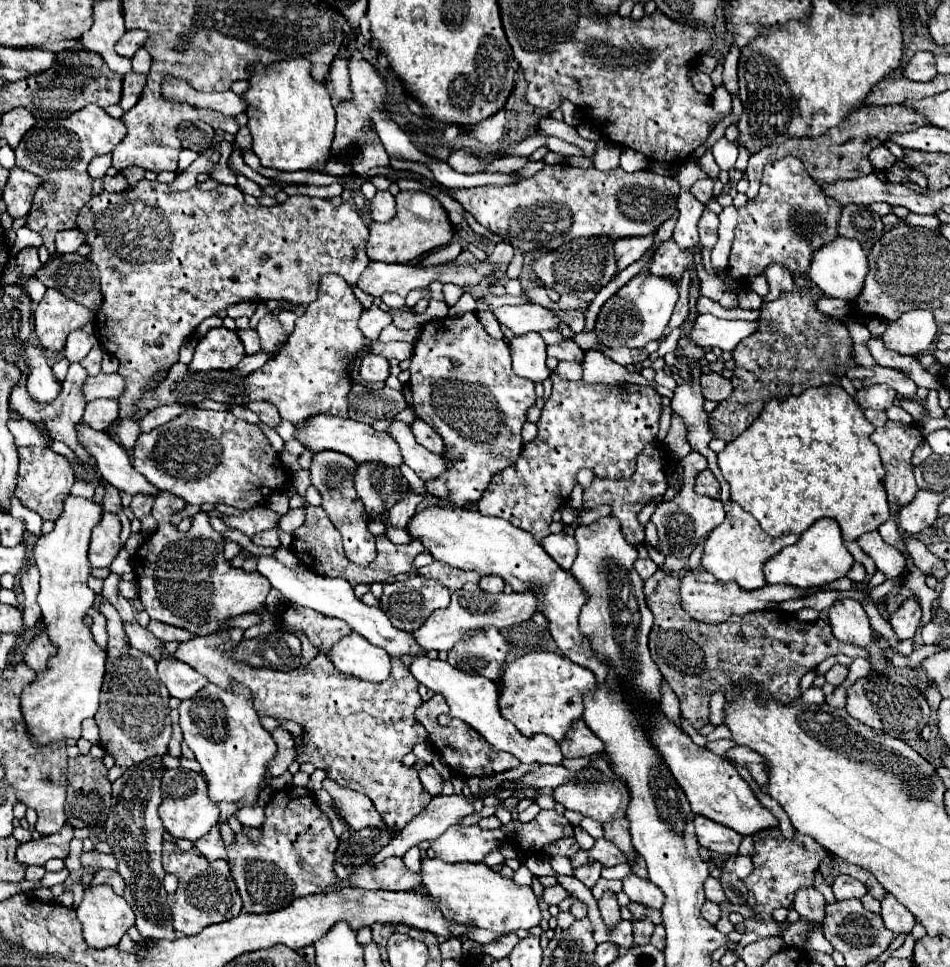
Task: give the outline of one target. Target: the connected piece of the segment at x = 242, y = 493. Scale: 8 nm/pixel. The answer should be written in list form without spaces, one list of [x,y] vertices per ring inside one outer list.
[[[192,410],[170,420],[166,426],[160,426],[148,434],[142,434],[134,446],[134,468],[148,478],[160,490],[168,490],[178,498],[184,498],[186,504],[228,504],[238,510],[254,508],[266,504],[266,498],[274,492],[290,486],[290,472],[284,470],[280,454],[270,446],[268,438],[254,424],[238,420],[232,412],[214,412],[214,410]]]

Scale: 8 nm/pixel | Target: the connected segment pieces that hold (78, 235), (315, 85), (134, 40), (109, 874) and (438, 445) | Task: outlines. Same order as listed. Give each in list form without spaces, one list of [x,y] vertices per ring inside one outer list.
[[[76,228],[72,230],[62,230],[60,234],[56,234],[56,252],[58,254],[68,254],[68,252],[76,252],[82,244],[84,244],[84,232],[78,232]]]
[[[304,58],[280,62],[276,66],[272,64],[268,68],[256,66],[244,100],[250,104],[246,114],[254,138],[252,150],[264,168],[276,168],[282,172],[324,170],[332,156],[336,112],[326,86],[310,76],[310,66]]]
[[[128,30],[128,32],[118,40],[116,52],[118,52],[120,56],[124,56],[124,58],[132,58],[132,56],[138,52],[138,48],[144,46],[146,40],[148,40],[148,32],[144,32],[144,30]]]
[[[98,870],[94,874],[92,886],[100,886],[100,884],[108,884],[116,890],[116,894],[124,894],[124,878],[114,870]]]
[[[416,418],[416,420],[412,422],[412,432],[414,432],[414,436],[416,436],[416,442],[422,444],[426,450],[430,450],[430,452],[434,452],[434,454],[442,454],[442,452],[444,452],[444,442],[442,442],[440,434],[436,434],[436,432],[432,430],[432,426],[428,426],[424,420]]]

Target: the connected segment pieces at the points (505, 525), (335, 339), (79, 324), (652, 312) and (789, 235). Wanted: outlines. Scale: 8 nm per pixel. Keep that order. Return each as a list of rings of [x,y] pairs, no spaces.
[[[428,506],[416,512],[408,520],[406,532],[410,534],[410,538],[420,540],[424,548],[432,554],[432,558],[438,562],[462,570],[476,570],[480,574],[496,574],[504,582],[508,582],[514,592],[534,590],[538,606],[550,622],[548,630],[562,654],[568,656],[574,664],[592,670],[598,684],[606,682],[608,666],[592,654],[590,642],[578,632],[578,614],[582,604],[586,602],[586,594],[566,570],[560,570],[560,566],[556,566],[556,562],[552,562],[552,558],[544,554],[542,546],[532,538],[532,534],[512,526],[510,522],[504,522],[502,518],[484,516],[478,510],[464,510],[452,506]]]
[[[326,274],[320,284],[320,294],[318,300],[310,302],[308,308],[304,310],[302,316],[296,320],[296,328],[288,338],[288,346],[284,346],[274,358],[270,358],[260,370],[248,374],[248,400],[266,400],[272,402],[280,416],[284,420],[290,420],[292,424],[300,424],[304,418],[310,418],[320,412],[328,412],[334,416],[348,416],[348,392],[352,388],[350,374],[348,374],[348,364],[364,356],[362,346],[364,346],[364,336],[358,330],[358,320],[362,314],[362,304],[354,296],[352,288],[336,274]]]
[[[50,288],[34,312],[34,330],[46,350],[60,352],[66,346],[68,334],[84,328],[92,318],[92,310]]]
[[[638,274],[600,308],[594,332],[598,340],[608,348],[616,346],[644,348],[648,342],[658,340],[664,334],[664,328],[672,316],[676,300],[678,290],[670,278],[654,278],[652,274]]]
[[[788,156],[764,168],[758,196],[738,208],[738,214],[740,218],[728,264],[728,274],[732,278],[744,280],[758,276],[772,262],[784,264],[790,272],[808,274],[812,252],[838,236],[840,204],[824,196],[798,158]]]

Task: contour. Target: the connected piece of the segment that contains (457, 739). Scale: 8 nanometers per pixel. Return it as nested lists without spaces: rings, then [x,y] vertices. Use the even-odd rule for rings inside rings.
[[[434,694],[428,702],[422,702],[416,708],[416,722],[420,722],[426,728],[426,732],[430,736],[436,752],[440,754],[440,758],[460,776],[466,776],[466,778],[470,778],[470,776],[492,776],[492,774],[500,774],[500,772],[520,764],[516,760],[516,756],[508,754],[508,752],[492,750],[492,746],[488,746],[488,742],[484,742],[484,738],[480,738],[480,734],[476,734],[476,730],[472,730],[466,722],[462,722],[458,718],[450,718],[450,722],[446,726],[440,726],[438,724],[440,714],[448,714],[448,704],[446,704],[444,696]]]

